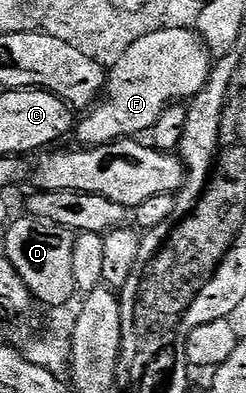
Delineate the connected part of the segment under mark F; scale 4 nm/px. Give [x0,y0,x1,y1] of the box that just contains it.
[75,28,211,147]

